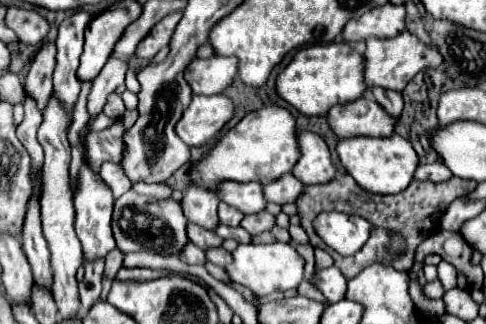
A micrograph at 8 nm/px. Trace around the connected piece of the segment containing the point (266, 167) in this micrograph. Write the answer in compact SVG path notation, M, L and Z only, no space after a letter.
M269 105L257 111L251 111L249 115L245 115L233 129L229 129L225 135L221 135L217 139L217 143L197 161L191 165L189 169L189 179L191 183L201 183L211 191L217 191L217 183L225 181L225 179L233 179L235 183L251 183L253 179L257 179L257 183L265 185L271 183L273 179L277 179L283 173L289 173L293 169L293 165L299 159L299 149L297 149L297 137L295 137L295 117L277 105Z

